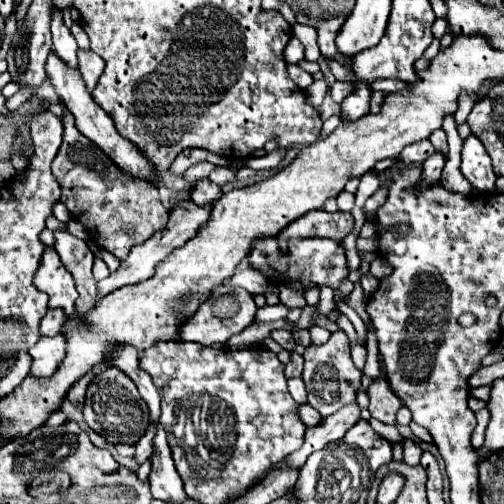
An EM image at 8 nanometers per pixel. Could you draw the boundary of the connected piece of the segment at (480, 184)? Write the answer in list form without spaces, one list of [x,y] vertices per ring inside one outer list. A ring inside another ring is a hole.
[[[469,135],[463,141],[461,173],[469,179],[469,183],[477,191],[493,191],[495,189],[497,175],[493,173],[491,157],[487,157],[487,151],[483,149],[483,143],[475,135]]]

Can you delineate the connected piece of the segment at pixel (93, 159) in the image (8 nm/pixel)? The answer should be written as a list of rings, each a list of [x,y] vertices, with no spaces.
[[[65,111],[63,127],[63,145],[53,159],[53,175],[61,185],[61,201],[69,209],[71,217],[87,229],[97,247],[111,251],[123,261],[135,245],[149,241],[167,225],[169,211],[159,201],[157,187],[149,181],[139,181],[121,173],[111,157],[107,157],[97,145],[91,145],[91,141],[75,129],[69,111]]]

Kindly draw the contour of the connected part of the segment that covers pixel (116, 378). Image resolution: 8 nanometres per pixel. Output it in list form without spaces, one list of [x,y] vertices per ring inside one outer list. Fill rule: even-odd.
[[[107,367],[105,371],[101,371],[93,377],[93,381],[87,387],[83,415],[85,415],[85,423],[93,431],[99,431],[101,425],[105,425],[109,429],[119,429],[119,427],[125,425],[125,427],[133,429],[133,439],[137,439],[149,425],[147,405],[139,397],[139,391],[135,389],[135,383],[131,381],[131,377],[123,375],[121,369],[115,369],[115,367]]]

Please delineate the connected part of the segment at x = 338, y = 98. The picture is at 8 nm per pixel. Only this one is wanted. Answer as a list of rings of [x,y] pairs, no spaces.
[[[335,81],[329,93],[331,93],[331,97],[333,97],[335,103],[341,103],[351,91],[353,91],[353,85],[349,81]]]

